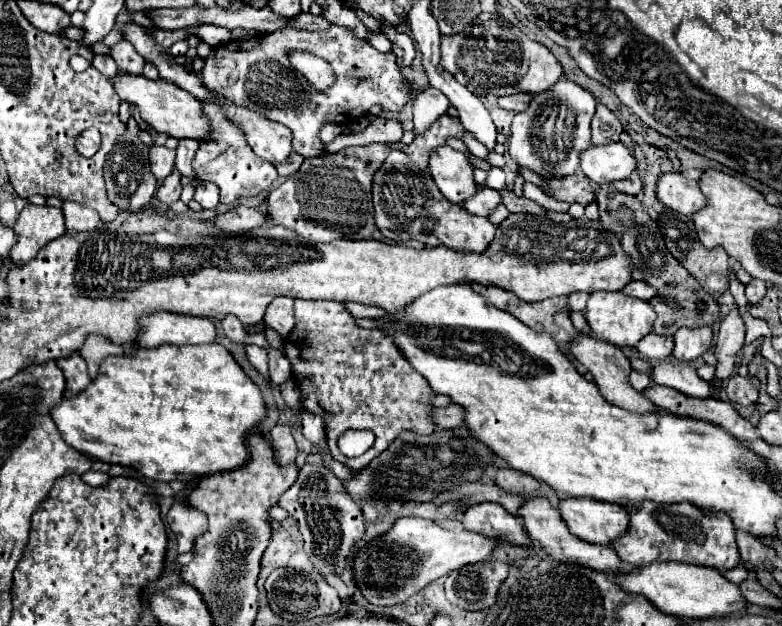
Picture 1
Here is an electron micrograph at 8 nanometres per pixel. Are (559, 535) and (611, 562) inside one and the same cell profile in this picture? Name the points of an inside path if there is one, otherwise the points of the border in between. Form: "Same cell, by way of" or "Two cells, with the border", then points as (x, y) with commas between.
Same cell, by way of (604, 560)

